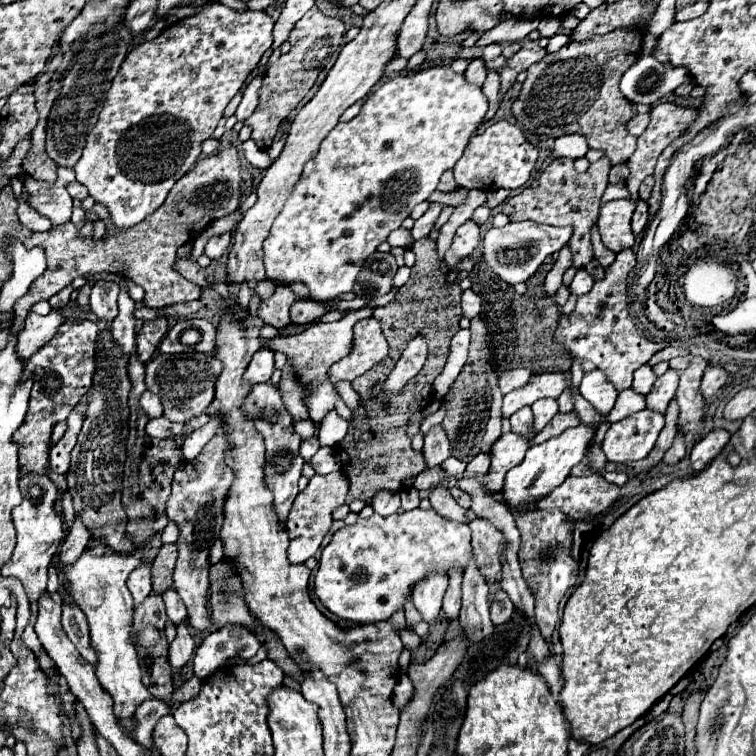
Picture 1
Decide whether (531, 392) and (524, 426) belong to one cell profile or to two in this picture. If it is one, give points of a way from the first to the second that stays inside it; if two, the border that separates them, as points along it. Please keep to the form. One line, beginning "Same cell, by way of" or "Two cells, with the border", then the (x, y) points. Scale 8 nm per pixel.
Two cells, with the border (510, 419), (511, 415), (513, 415), (515, 411), (518, 411), (519, 409), (522, 409), (526, 406), (531, 406)

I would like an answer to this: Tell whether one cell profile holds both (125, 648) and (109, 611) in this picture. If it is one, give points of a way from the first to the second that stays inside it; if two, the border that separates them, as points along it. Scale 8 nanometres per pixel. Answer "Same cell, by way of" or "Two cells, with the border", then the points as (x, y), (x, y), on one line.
Same cell, by way of (115, 623)

